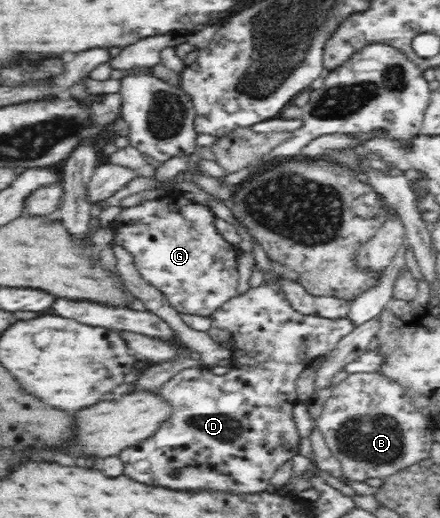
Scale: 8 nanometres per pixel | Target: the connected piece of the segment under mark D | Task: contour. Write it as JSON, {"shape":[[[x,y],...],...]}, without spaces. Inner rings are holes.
{"shape":[[[275,273],[260,286],[231,298],[214,316],[209,316],[216,328],[231,334],[234,363],[223,375],[215,375],[204,367],[186,368],[175,374],[169,382],[165,382],[158,392],[171,401],[173,414],[159,426],[159,430],[151,438],[143,440],[139,446],[125,448],[119,454],[125,464],[123,474],[141,484],[161,488],[179,488],[189,492],[212,490],[226,494],[257,494],[267,490],[269,479],[279,466],[298,454],[301,436],[292,417],[292,408],[299,402],[295,381],[299,380],[299,374],[310,366],[312,360],[326,357],[335,348],[337,341],[349,334],[355,326],[347,317],[330,319],[318,314],[303,316],[285,297],[281,278]]]}

